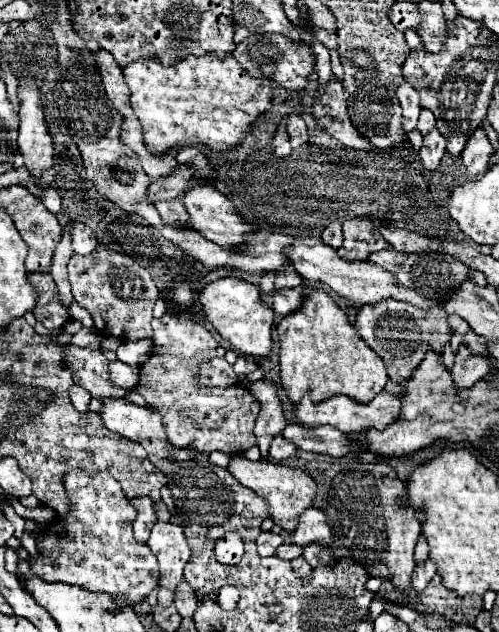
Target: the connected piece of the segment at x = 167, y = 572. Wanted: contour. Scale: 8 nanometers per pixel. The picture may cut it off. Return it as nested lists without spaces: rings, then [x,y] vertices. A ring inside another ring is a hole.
[[[156,520],[147,544],[160,564],[158,604],[172,606],[174,588],[184,580],[184,566],[190,558],[190,548],[182,526]]]

